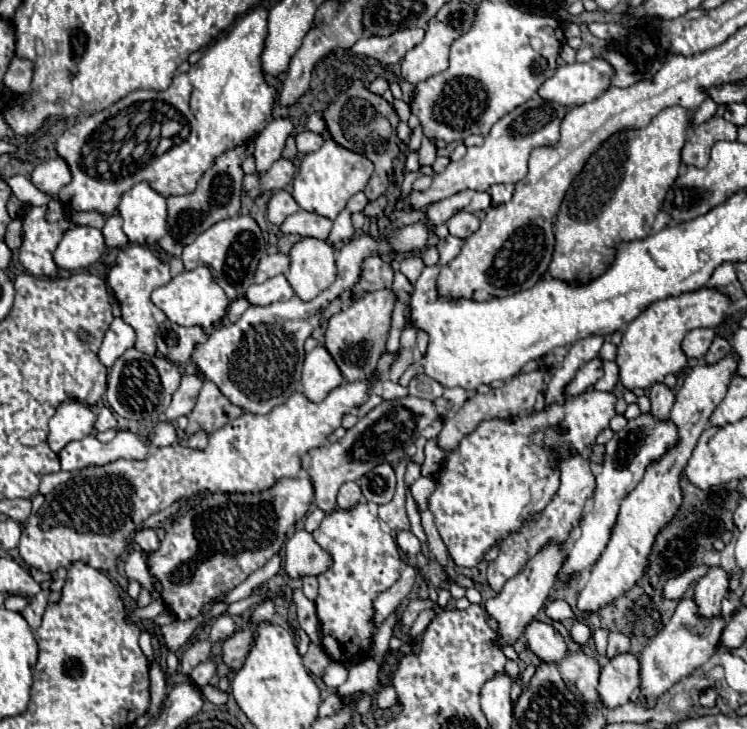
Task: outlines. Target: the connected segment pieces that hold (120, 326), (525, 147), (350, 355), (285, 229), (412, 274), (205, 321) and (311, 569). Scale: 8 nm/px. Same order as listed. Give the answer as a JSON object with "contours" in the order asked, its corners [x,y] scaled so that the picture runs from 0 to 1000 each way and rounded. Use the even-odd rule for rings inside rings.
{"contours":[[[[154,436],[138,464],[135,480],[133,480],[133,491],[135,497],[149,505],[151,497],[173,477],[178,477],[181,472],[181,453],[165,442],[165,436]]],[[[716,129],[711,137],[692,145],[687,154],[681,154],[671,165],[665,165],[665,170],[657,176],[655,187],[649,189],[647,200],[625,203],[625,211],[617,219],[604,222],[590,239],[580,241],[577,258],[572,258],[569,263],[550,261],[545,272],[531,274],[531,285],[534,288],[545,288],[545,285],[564,288],[585,274],[601,272],[620,261],[649,263],[660,252],[692,252],[705,239],[705,219],[708,219],[711,206],[719,200],[738,200],[740,195],[746,195],[748,167],[756,159],[756,154],[759,154],[756,145],[746,145],[743,140],[724,137]]],[[[510,395],[494,401],[489,409],[478,409],[467,422],[456,425],[440,439],[435,453],[435,477],[446,486],[462,521],[473,524],[478,519],[489,519],[499,510],[499,502],[515,486],[515,469],[523,453],[529,414],[531,403],[523,395]]],[[[400,288],[398,294],[384,296],[382,305],[373,310],[373,316],[379,321],[400,321],[400,324],[419,324],[419,326],[438,329],[443,310],[446,310],[443,302],[430,299],[427,294]]],[[[545,351],[545,354],[539,354],[539,359],[537,359],[537,373],[545,379],[545,384],[548,384],[550,390],[558,387],[558,381],[561,381],[561,376],[564,376],[566,368],[569,368],[569,365],[566,365],[566,359],[564,359],[561,351]]],[[[264,365],[258,370],[248,370],[240,379],[229,381],[226,390],[210,395],[202,403],[202,414],[210,422],[216,422],[229,442],[234,442],[240,447],[261,447],[264,444],[264,447],[269,447],[274,453],[282,453],[285,444],[290,444],[301,433],[301,428],[307,422],[307,412],[304,412],[301,401],[285,384],[277,365]]],[[[398,727],[382,749],[382,787],[390,796],[403,796],[408,790],[427,790],[438,785],[446,774],[446,763],[430,752],[419,733],[411,727]]]]}

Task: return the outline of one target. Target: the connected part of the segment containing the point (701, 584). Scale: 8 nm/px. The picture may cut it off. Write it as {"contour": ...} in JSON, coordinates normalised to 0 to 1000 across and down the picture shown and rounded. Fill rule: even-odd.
{"contour":[[[952,776],[941,793],[930,798],[928,823],[933,826],[936,842],[944,848],[965,842],[965,823],[976,809],[976,787],[965,776]]]}

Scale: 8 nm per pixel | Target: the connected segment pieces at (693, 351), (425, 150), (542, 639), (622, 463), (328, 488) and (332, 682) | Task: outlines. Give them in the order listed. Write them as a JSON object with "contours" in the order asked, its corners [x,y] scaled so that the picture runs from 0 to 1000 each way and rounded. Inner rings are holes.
{"contours":[[[[930,450],[917,461],[912,477],[920,491],[941,491],[954,464],[957,464],[957,455],[952,450]]],[[[569,187],[565,189],[564,203],[561,209],[562,226],[577,228],[585,217],[585,203]]],[[[714,850],[703,861],[703,875],[708,892],[719,897],[727,908],[748,908],[759,894],[754,872],[746,870],[746,864],[730,853]]],[[[858,568],[855,573],[842,576],[834,590],[823,593],[823,598],[810,609],[813,626],[810,626],[810,636],[799,653],[794,702],[788,702],[783,711],[778,711],[778,716],[775,716],[778,733],[767,741],[764,752],[759,754],[759,768],[751,779],[751,790],[767,790],[799,771],[799,765],[805,763],[805,757],[810,754],[810,749],[815,743],[815,733],[823,719],[831,683],[837,683],[837,678],[842,678],[842,672],[847,672],[847,667],[853,667],[853,661],[863,650],[866,636],[874,634],[874,628],[882,628],[904,606],[906,606],[906,587],[896,576],[880,579],[871,568]]],[[[542,543],[534,549],[510,551],[491,571],[486,571],[478,579],[478,584],[465,590],[465,595],[456,604],[414,617],[403,631],[403,642],[411,645],[416,656],[422,672],[419,691],[430,697],[435,705],[446,702],[451,672],[456,669],[456,664],[489,653],[494,645],[499,645],[499,639],[507,639],[510,634],[521,636],[534,634],[542,626],[545,612],[556,609],[564,593],[572,584],[577,584],[580,573],[582,573],[582,557],[574,549]]],[[[443,908],[443,911],[435,916],[430,933],[435,936],[435,941],[451,944],[451,941],[456,941],[456,938],[465,933],[465,919],[459,916],[456,908]]]]}

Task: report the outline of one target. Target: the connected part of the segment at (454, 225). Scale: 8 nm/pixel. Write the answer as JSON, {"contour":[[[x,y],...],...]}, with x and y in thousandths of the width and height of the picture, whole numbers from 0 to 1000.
{"contour":[[[617,291],[617,294],[609,294],[601,305],[598,305],[598,313],[601,313],[601,321],[609,324],[609,326],[628,326],[633,318],[639,318],[641,313],[641,299],[636,294],[628,294],[628,291]]]}

